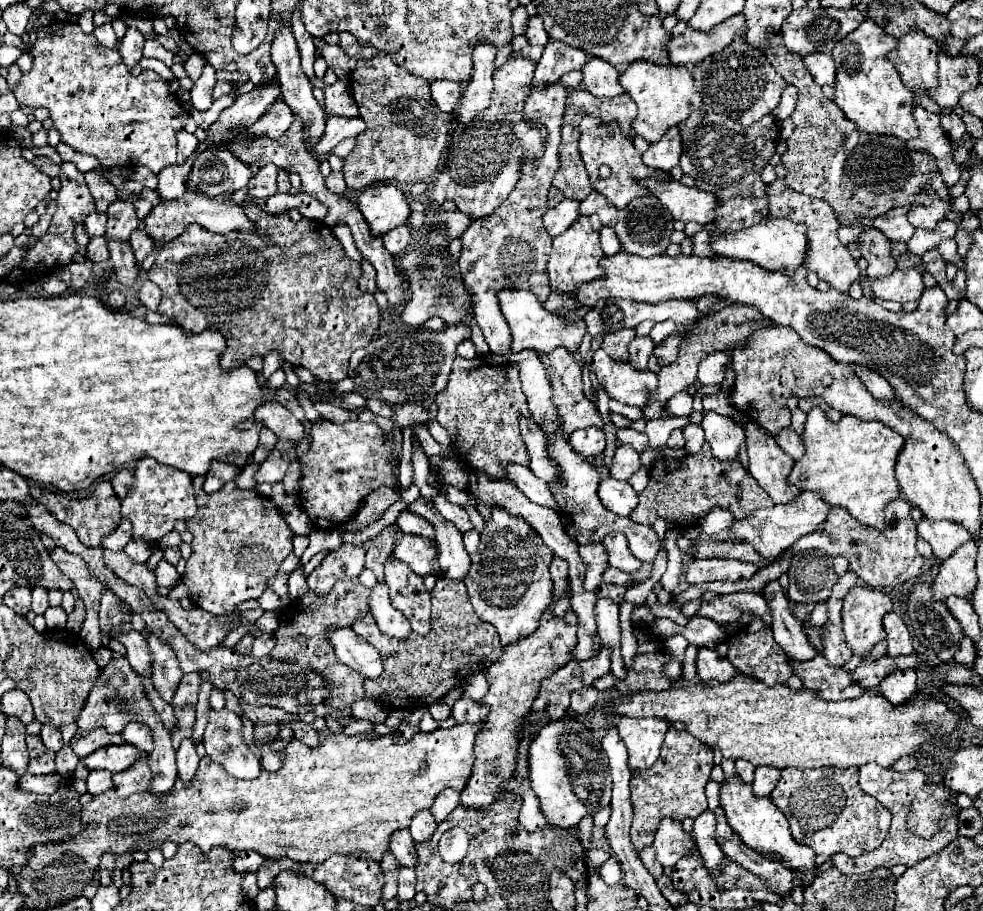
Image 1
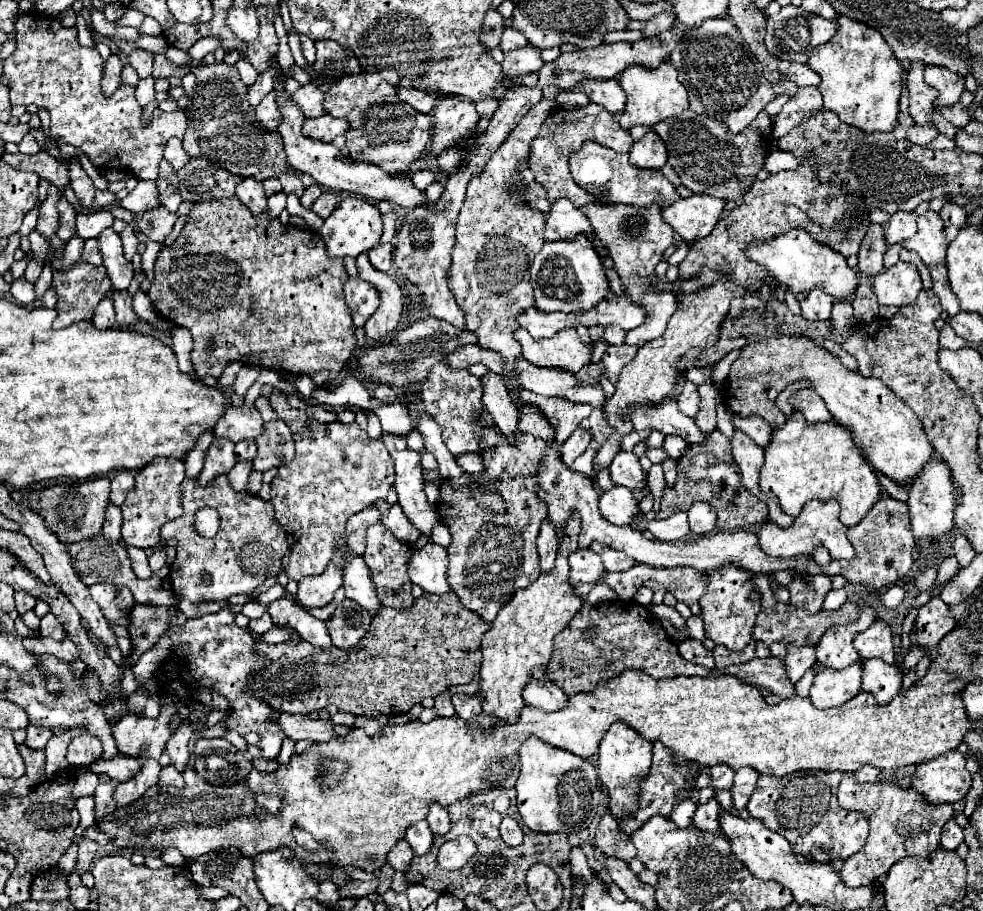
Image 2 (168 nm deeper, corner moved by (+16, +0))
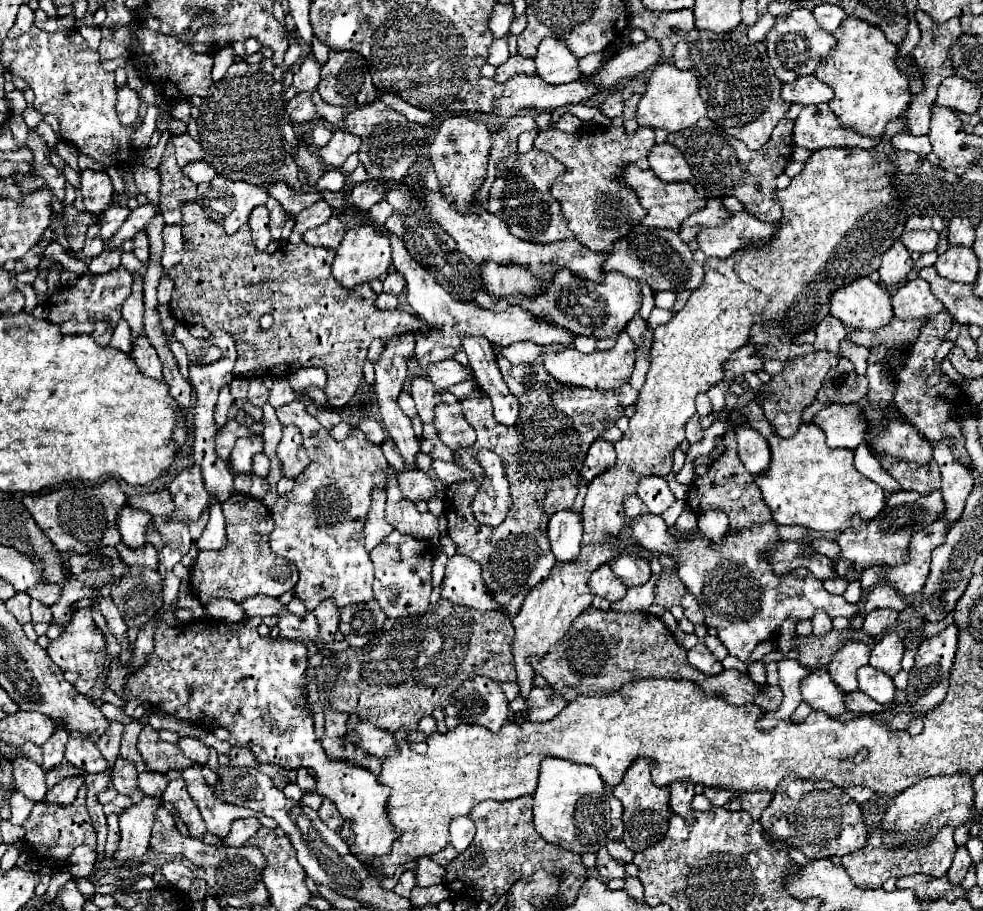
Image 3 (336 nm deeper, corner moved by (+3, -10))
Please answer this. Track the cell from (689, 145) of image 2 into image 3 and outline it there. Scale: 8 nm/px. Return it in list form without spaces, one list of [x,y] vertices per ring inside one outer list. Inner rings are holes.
[[[701,118],[693,128],[669,134],[667,142],[679,148],[693,168],[695,180],[711,196],[735,196],[759,220],[775,222],[781,218],[781,208],[775,202],[775,178],[785,170],[793,150],[793,120],[781,120],[769,142],[759,150],[749,150],[741,140],[725,134],[709,118]]]

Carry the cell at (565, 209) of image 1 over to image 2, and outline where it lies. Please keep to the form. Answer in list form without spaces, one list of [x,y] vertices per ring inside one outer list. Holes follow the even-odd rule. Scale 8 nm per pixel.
[[[560,198],[552,204],[550,214],[546,216],[546,240],[548,242],[574,240],[576,236],[594,238],[594,248],[598,250],[598,254],[602,258],[610,256],[608,250],[604,248],[604,244],[596,238],[594,228],[588,224],[588,218],[584,214],[580,214],[580,210],[572,206],[572,202]]]

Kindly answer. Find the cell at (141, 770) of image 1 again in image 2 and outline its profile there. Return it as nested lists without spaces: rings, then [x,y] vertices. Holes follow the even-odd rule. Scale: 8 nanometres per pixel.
[[[102,782],[96,792],[94,792],[94,802],[96,802],[96,822],[104,820],[108,814],[112,814],[116,810],[116,802],[112,800],[114,788],[118,786],[118,782]]]

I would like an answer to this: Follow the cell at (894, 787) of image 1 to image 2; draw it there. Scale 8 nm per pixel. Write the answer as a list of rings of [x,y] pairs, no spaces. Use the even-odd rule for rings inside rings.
[[[844,774],[838,788],[838,804],[844,810],[862,812],[868,818],[870,834],[864,848],[844,860],[840,878],[846,886],[866,886],[886,874],[890,866],[906,856],[928,856],[940,846],[940,832],[954,816],[952,806],[928,806],[916,790],[894,784],[858,784],[852,774]]]

